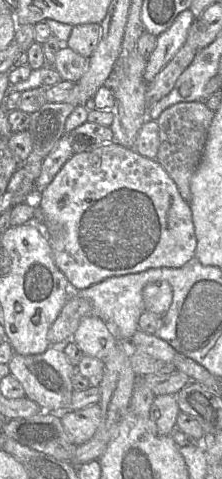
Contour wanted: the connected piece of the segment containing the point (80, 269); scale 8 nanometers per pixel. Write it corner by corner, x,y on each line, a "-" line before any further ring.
110,142
91,151
73,154
52,182
41,193
37,193
37,199
34,202
38,206
37,220
40,220
44,233
48,237
54,262
66,276
72,290
86,289
108,277
138,273
150,268
180,268
195,256
197,239
189,203
183,199
176,183
157,160
140,155
130,146

